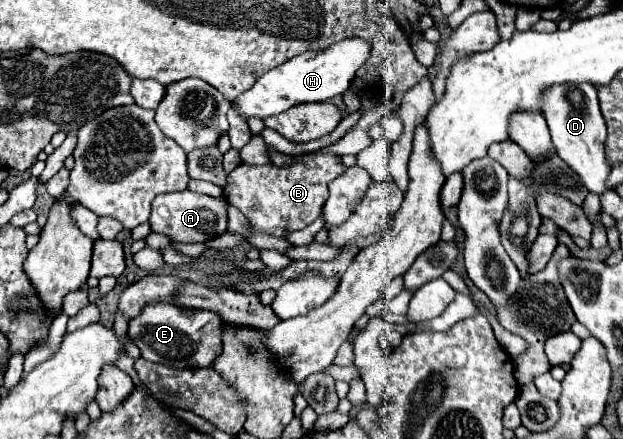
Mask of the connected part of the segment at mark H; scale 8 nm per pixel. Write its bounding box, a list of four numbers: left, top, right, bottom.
[232,38,370,120]

